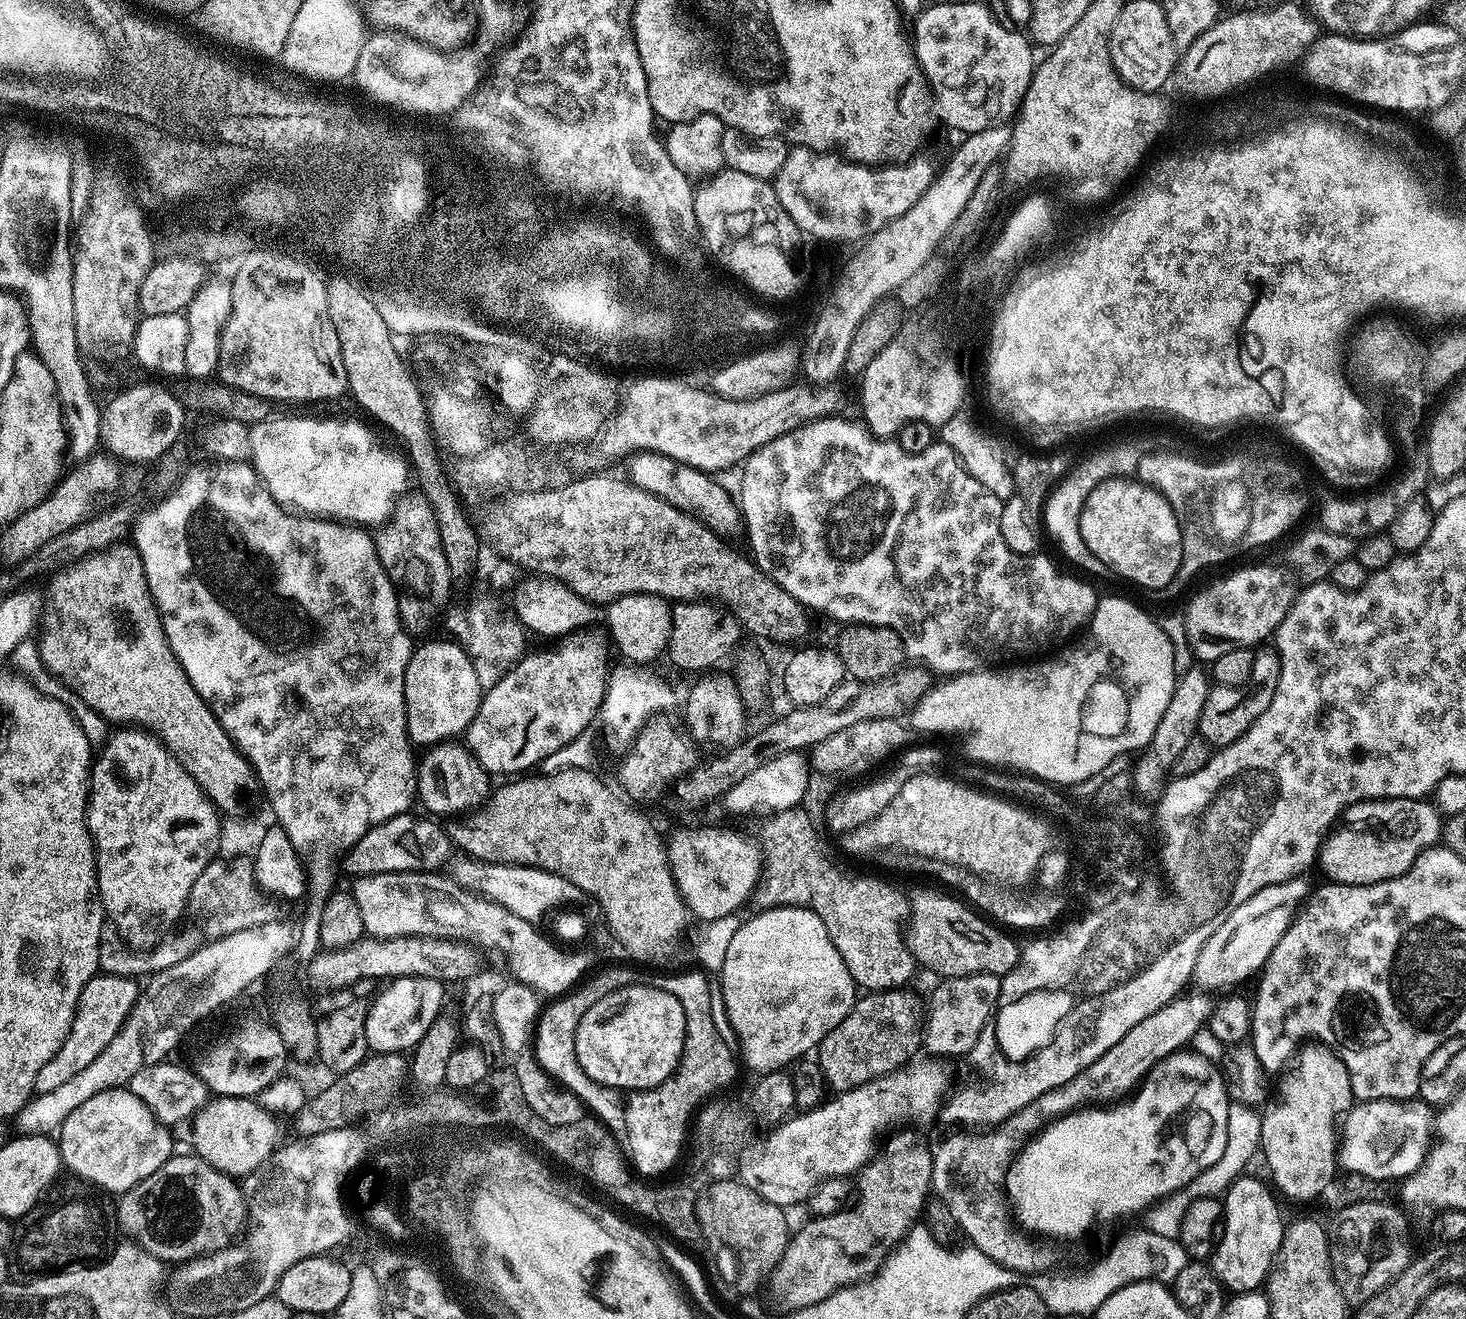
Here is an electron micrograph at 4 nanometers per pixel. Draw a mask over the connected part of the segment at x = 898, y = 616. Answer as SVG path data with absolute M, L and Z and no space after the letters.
M837 414L821 420L811 420L809 424L803 424L801 428L795 428L793 432L787 432L770 443L763 444L758 451L751 452L742 465L744 473L740 476L738 503L743 527L746 532L748 528L748 540L752 543L751 555L756 567L761 568L779 588L786 590L786 594L790 594L811 611L813 608L814 611L825 612L836 620L844 620L840 622L845 625L877 624L892 628L902 638L905 653L936 674L979 672L1005 662L1036 658L1071 641L1071 636L1087 625L1096 609L1098 592L1090 585L1059 572L1041 554L1018 556L1014 550L1010 550L1010 546L1006 546L1006 538L1002 538L1004 501L990 494L990 490L986 490L986 486L982 486L978 478L966 471L964 463L957 458L954 450L950 450L948 444L933 442L926 450L922 450L922 454L906 454L906 450L902 450L895 439L874 435L859 419L843 420L844 418Z

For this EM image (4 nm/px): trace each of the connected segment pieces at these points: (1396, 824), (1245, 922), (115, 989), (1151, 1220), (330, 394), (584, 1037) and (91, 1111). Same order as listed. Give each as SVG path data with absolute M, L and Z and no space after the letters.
M1427 799L1360 800L1351 804L1338 823L1324 836L1318 851L1318 868L1334 884L1373 884L1410 870L1418 854L1433 847L1442 836L1442 817Z
M1297 878L1266 886L1258 890L1258 894L1242 902L1242 906L1238 906L1238 910L1234 910L1234 914L1230 914L1230 918L1226 918L1226 922L1222 922L1222 926L1218 926L1218 930L1214 930L1210 938L1206 938L1206 946L1202 946L1192 971L1192 980L1200 987L1197 989L1212 994L1215 988L1232 990L1235 989L1232 988L1235 984L1250 979L1252 975L1253 979L1263 969L1274 946L1278 946L1278 938L1286 934L1298 907L1307 897L1310 884L1306 881L1307 879Z
M92 976L78 998L66 1042L62 1042L58 1054L54 1054L54 1058L50 1058L50 1062L46 1062L42 1070L38 1070L38 1078L34 1078L35 1091L52 1092L56 1087L63 1086L69 1078L74 1078L74 1074L86 1070L86 1066L90 1066L90 1062L94 1062L94 1058L98 1058L98 1054L102 1054L102 1050L110 1046L110 1038L114 1038L114 1034L118 1034L118 1030L126 1022L130 1010L136 1005L140 990L141 985L130 976Z
M1232 1102L1228 1106L1228 1118L1226 1120L1226 1150L1222 1150L1222 1158L1214 1162L1198 1178L1194 1178L1186 1186L1169 1193L1168 1196L1161 1197L1150 1208L1143 1213L1143 1227L1160 1234L1165 1238L1177 1239L1182 1226L1182 1217L1186 1215L1186 1210L1190 1208L1190 1202L1196 1202L1198 1198L1223 1197L1228 1188L1238 1177L1245 1175L1248 1163L1252 1159L1257 1159L1261 1151L1262 1142L1262 1115L1253 1105L1243 1102Z
M260 248L252 252L236 268L236 276L231 277L232 281L232 309L230 318L222 330L220 338L220 366L218 369L218 380L221 384L228 384L232 388L242 390L246 394L261 396L264 400L279 402L285 400L288 404L316 404L319 400L336 400L340 395L347 393L348 382L346 370L343 369L342 350L339 349L337 331L330 320L326 304L326 282L320 278L319 271L312 264L303 264L291 257L289 251L277 250L276 248Z
M652 984L616 989L598 998L582 1015L575 1049L578 1062L594 1082L619 1090L639 1090L666 1082L676 1071L684 1049L686 1014L674 994Z
M127 1087L111 1088L82 1102L58 1129L63 1167L97 1189L123 1194L150 1178L174 1154L169 1125L161 1120Z

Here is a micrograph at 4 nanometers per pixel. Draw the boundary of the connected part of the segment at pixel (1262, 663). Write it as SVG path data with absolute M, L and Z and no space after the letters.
M1272 646L1257 647L1255 654L1254 670L1250 670L1250 678L1242 686L1218 684L1208 689L1206 706L1202 706L1198 734L1206 743L1212 745L1213 749L1225 748L1242 738L1242 734L1246 734L1246 730L1250 730L1250 726L1254 726L1254 722L1258 722L1258 718L1266 714L1266 706L1274 702L1274 690L1278 690L1280 681L1280 656Z

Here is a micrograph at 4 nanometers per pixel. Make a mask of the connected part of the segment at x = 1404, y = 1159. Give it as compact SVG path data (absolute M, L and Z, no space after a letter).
M1362 1100L1353 1103L1342 1117L1338 1128L1338 1164L1352 1176L1400 1182L1418 1170L1433 1136L1434 1112L1423 1100Z

